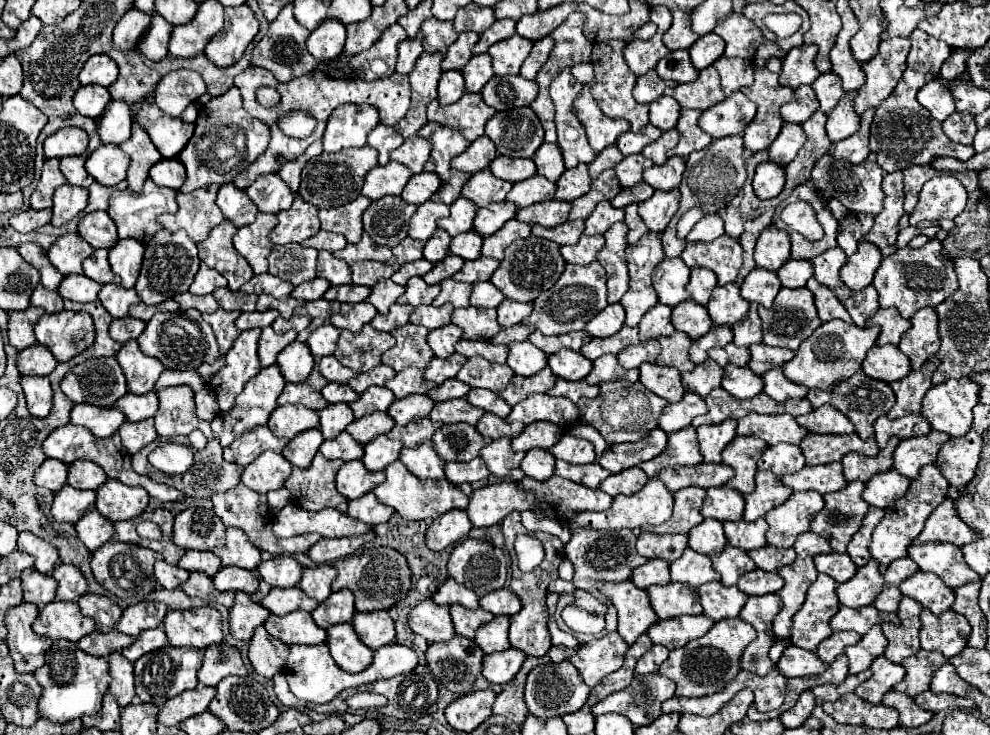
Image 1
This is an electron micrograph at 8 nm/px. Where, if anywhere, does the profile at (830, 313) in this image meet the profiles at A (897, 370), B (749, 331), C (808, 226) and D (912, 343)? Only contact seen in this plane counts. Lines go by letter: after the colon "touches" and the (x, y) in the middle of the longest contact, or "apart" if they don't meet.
A: apart
B: apart
C: apart
D: apart

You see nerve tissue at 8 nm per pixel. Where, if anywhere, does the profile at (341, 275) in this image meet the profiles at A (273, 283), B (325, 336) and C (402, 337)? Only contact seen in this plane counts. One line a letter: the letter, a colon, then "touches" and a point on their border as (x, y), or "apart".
A: apart
B: apart
C: apart

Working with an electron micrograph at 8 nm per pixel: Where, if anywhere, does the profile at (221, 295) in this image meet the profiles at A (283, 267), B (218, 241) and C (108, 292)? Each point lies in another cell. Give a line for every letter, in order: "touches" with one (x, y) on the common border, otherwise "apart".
A: apart
B: touches (232, 289)
C: apart

